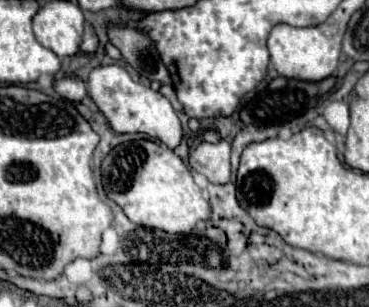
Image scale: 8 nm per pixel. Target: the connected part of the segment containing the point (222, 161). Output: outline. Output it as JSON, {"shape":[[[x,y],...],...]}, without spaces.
{"shape":[[[223,139],[219,143],[201,143],[189,153],[189,165],[211,183],[227,183],[231,177],[229,155],[231,145]]]}

